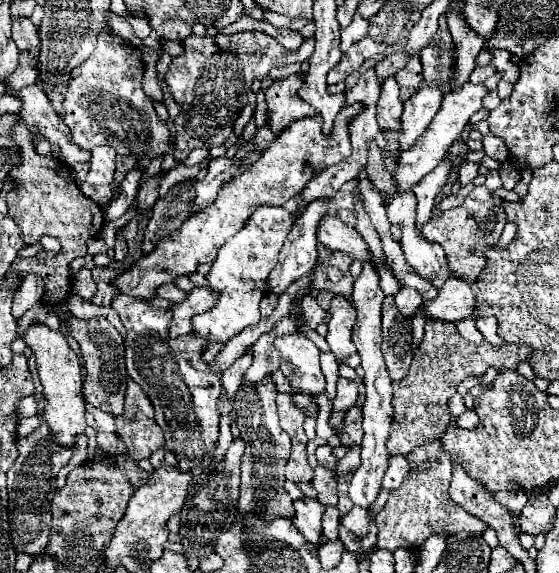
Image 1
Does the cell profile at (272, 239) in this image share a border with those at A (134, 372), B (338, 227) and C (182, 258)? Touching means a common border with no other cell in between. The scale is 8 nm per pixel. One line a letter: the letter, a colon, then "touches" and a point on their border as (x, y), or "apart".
A: touches (203, 335)
B: apart
C: touches (241, 228)

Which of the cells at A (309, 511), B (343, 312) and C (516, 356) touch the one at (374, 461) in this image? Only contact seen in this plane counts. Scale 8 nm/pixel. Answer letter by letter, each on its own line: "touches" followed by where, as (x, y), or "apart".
A: apart
B: touches (353, 326)
C: touches (391, 420)

